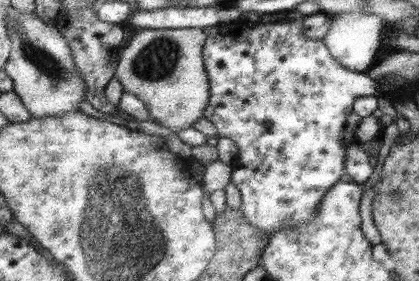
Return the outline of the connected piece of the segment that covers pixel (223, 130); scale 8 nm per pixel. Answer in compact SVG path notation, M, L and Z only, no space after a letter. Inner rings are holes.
M283 20L281 23L257 23L247 25L245 22L236 21L234 24L219 24L218 26L203 28L206 41L202 47L202 59L205 61L207 79L210 82L210 100L206 110L203 111L203 118L210 121L218 131L217 135L228 137L237 146L237 156L234 160L230 181L240 193L240 210L244 218L257 229L263 230L269 235L279 227L294 227L300 223L307 223L316 217L320 202L338 183L341 174L344 173L347 147L342 139L342 131L346 125L348 115L355 101L363 97L379 97L382 95L379 82L371 79L363 73L349 71L343 68L337 60L330 55L329 48L321 43L321 40L309 39L301 35L301 20Z

